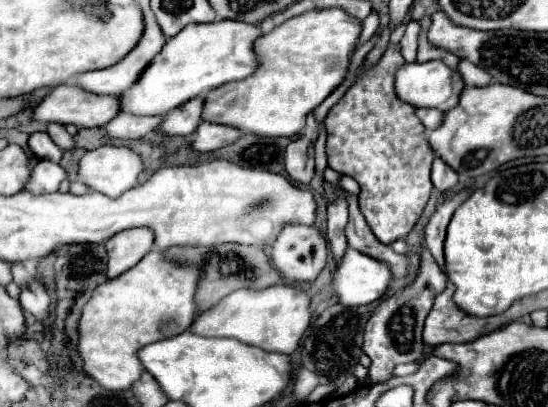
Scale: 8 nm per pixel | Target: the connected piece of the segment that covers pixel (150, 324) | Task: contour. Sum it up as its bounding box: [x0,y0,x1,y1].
[77,247,205,391]

